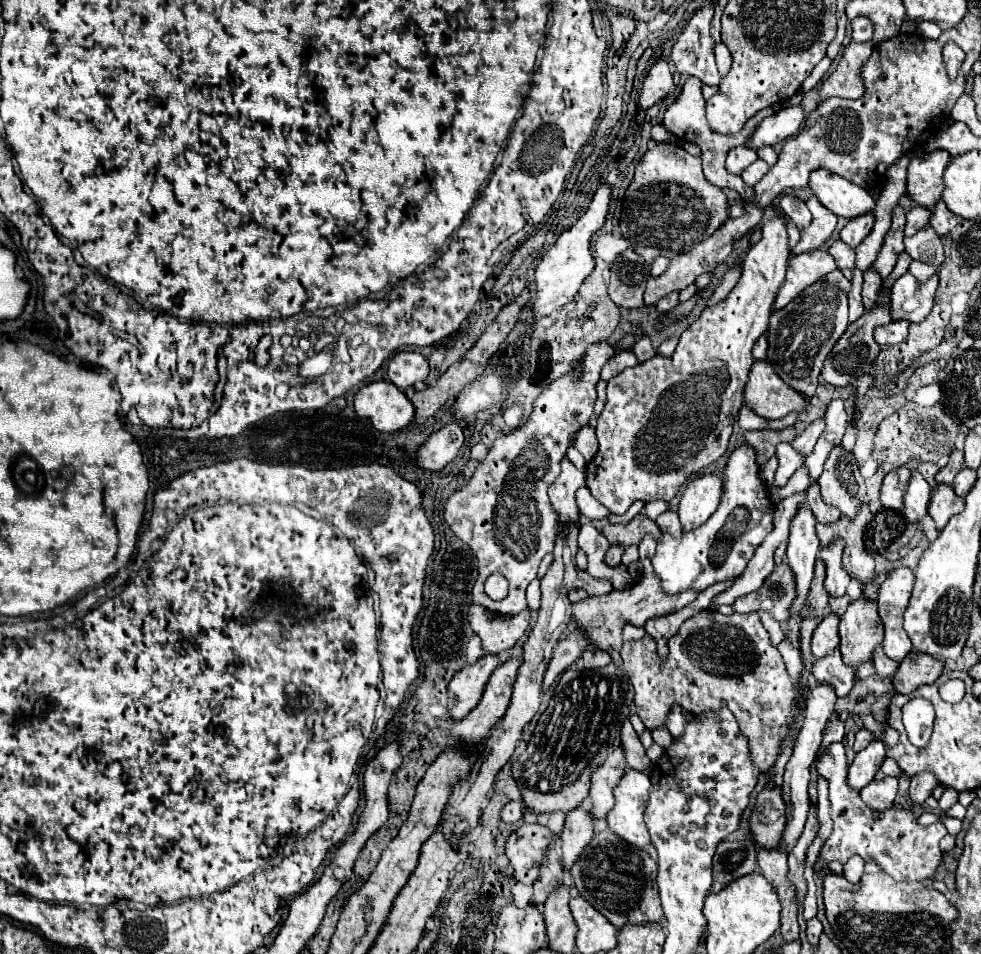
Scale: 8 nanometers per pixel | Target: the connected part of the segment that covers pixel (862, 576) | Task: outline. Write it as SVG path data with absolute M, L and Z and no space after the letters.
M868 506L860 508L860 514L854 520L840 518L838 522L832 524L816 524L816 534L820 540L820 548L832 546L834 540L844 540L844 570L856 578L866 590L872 588L876 580L876 570L874 570L874 558L868 554L864 548L864 536L866 536L866 526L872 522L872 512Z

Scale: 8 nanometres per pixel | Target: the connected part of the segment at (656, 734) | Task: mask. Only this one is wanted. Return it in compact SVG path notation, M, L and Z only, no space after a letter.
M656 728L656 730L652 730L652 738L654 738L654 742L656 742L658 746L662 746L662 748L670 748L670 744L674 742L672 736L670 736L670 732L668 732L666 728Z

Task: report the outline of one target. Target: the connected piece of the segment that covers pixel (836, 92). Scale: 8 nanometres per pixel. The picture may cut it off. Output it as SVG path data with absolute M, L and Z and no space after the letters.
M850 40L850 44L844 48L844 54L836 66L836 70L822 82L820 86L820 102L832 98L832 96L840 96L840 98L860 98L864 94L864 86L860 82L858 70L862 66L862 62L866 62L870 58L874 50L872 40L868 42L854 42Z

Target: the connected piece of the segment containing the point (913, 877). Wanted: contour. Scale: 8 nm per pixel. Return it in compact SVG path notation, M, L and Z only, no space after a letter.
M842 742L832 744L830 750L820 760L816 760L816 768L818 768L818 774L824 776L830 784L830 802L832 802L832 820L834 820L832 834L820 850L820 860L824 860L824 862L838 860L840 864L846 864L850 856L858 854L860 858L864 858L864 862L876 862L888 876L892 876L898 882L924 882L924 880L934 878L934 874L938 872L938 866L942 864L942 858L944 858L944 852L940 850L940 840L946 836L946 828L942 822L922 826L922 824L918 824L918 816L914 814L914 810L904 808L904 806L890 806L886 810L870 808L862 800L860 792L848 786L848 760L846 760L846 748Z

